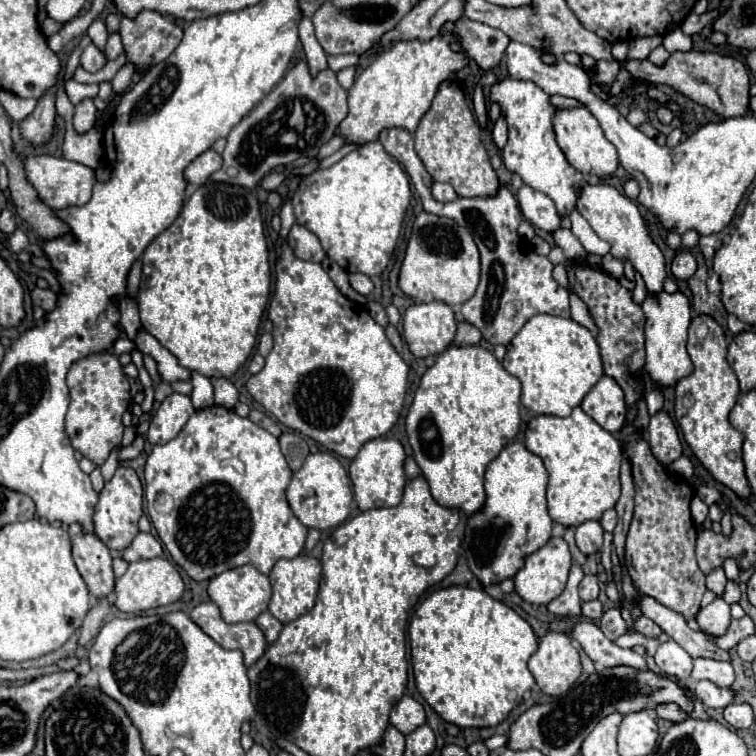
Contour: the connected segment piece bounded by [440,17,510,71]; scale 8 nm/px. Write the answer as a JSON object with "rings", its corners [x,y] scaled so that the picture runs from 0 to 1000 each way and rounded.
{"rings":[[[608,22],[606,28],[593,28],[585,33],[582,44],[601,44],[603,54],[595,57],[598,67],[616,70],[632,83],[635,91],[646,94],[656,89],[675,57],[675,52],[643,30]]]}

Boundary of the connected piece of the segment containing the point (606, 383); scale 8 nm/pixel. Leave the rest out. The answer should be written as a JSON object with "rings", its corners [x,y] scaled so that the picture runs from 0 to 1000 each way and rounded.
{"rings":[[[799,496],[783,515],[780,520],[772,525],[770,536],[772,546],[778,546],[796,567],[815,573],[825,565],[828,560],[828,530],[825,530],[825,520],[820,515],[820,509]]]}

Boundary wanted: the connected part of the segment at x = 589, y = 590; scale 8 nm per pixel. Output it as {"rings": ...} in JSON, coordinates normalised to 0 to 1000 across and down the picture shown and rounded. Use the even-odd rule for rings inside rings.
{"rings":[[[775,761],[767,769],[767,792],[770,795],[783,795],[791,792],[791,763],[788,761]]]}

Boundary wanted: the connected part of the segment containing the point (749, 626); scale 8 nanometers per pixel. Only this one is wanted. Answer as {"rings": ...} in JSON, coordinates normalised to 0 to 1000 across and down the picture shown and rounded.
{"rings":[[[984,813],[979,819],[966,819],[963,835],[952,843],[939,843],[939,848],[944,848],[952,858],[966,861],[968,856],[974,856],[981,845],[992,843],[995,837],[997,837],[997,821],[989,813]]]}

